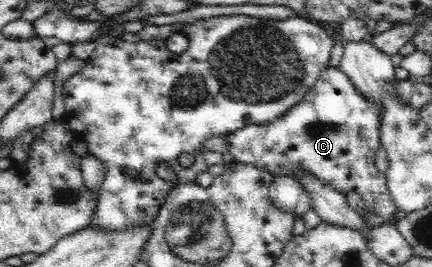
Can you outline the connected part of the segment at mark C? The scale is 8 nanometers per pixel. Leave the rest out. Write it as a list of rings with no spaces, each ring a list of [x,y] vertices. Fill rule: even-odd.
[[[329,65],[313,88],[284,116],[266,126],[237,128],[224,133],[223,138],[235,162],[256,165],[274,176],[290,176],[304,169],[342,194],[349,190],[360,192],[366,208],[377,210],[384,219],[392,219],[397,207],[387,189],[385,174],[374,166],[376,150],[381,145],[380,126],[382,103],[364,97],[339,67]]]

